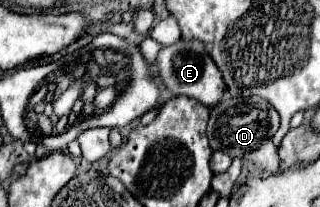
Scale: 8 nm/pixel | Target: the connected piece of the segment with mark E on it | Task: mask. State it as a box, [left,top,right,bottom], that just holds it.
[157,39,225,107]

